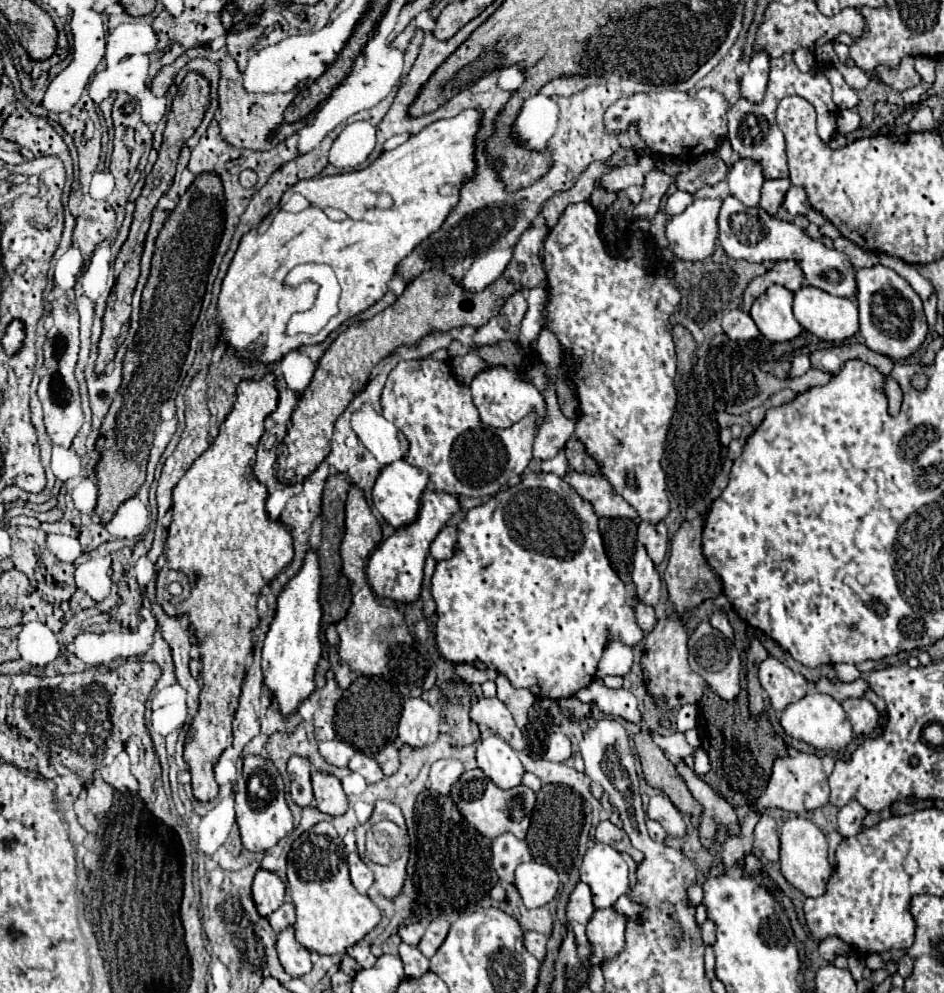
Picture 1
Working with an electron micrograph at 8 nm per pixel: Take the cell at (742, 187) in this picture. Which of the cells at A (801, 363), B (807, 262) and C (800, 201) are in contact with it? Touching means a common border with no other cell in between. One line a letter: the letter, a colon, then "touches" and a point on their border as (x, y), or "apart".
A: apart
B: touches (743, 202)
C: apart

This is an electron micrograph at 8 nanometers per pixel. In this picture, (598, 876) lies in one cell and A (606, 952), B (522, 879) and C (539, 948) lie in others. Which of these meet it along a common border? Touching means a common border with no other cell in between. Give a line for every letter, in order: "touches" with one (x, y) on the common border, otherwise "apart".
A: touches (605, 907)
B: apart
C: apart

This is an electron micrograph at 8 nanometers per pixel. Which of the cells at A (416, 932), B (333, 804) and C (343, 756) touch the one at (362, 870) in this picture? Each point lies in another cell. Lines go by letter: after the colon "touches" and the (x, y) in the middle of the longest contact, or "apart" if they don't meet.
A: apart
B: apart
C: apart

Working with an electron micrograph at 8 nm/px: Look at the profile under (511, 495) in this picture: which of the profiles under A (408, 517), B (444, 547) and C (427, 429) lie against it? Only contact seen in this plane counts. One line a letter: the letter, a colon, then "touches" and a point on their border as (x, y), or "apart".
A: apart
B: touches (454, 550)
C: touches (498, 492)

